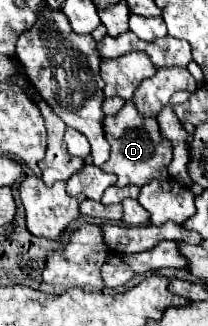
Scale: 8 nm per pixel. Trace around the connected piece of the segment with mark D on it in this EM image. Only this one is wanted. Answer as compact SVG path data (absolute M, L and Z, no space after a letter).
M127 101L125 107L111 117L105 117L105 135L111 143L111 157L105 165L101 165L103 171L115 173L117 185L137 185L143 187L151 181L167 181L169 179L169 163L171 163L171 143L161 135L157 119L145 119L137 113L133 101Z

